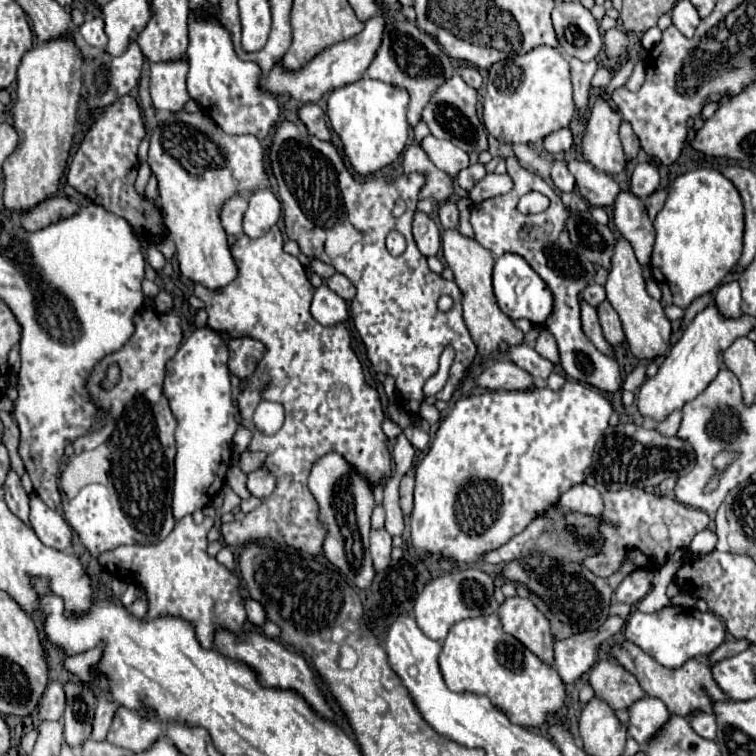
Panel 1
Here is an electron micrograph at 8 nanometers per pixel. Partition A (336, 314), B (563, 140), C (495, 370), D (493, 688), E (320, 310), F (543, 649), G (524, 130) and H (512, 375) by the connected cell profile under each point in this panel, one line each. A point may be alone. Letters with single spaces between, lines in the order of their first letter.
A E
B
C H
D
F
G

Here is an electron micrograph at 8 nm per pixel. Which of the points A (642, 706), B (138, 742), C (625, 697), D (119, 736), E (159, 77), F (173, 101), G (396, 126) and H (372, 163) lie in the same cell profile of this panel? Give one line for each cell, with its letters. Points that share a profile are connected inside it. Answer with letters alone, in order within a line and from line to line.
A
B D
C
E F
G H

